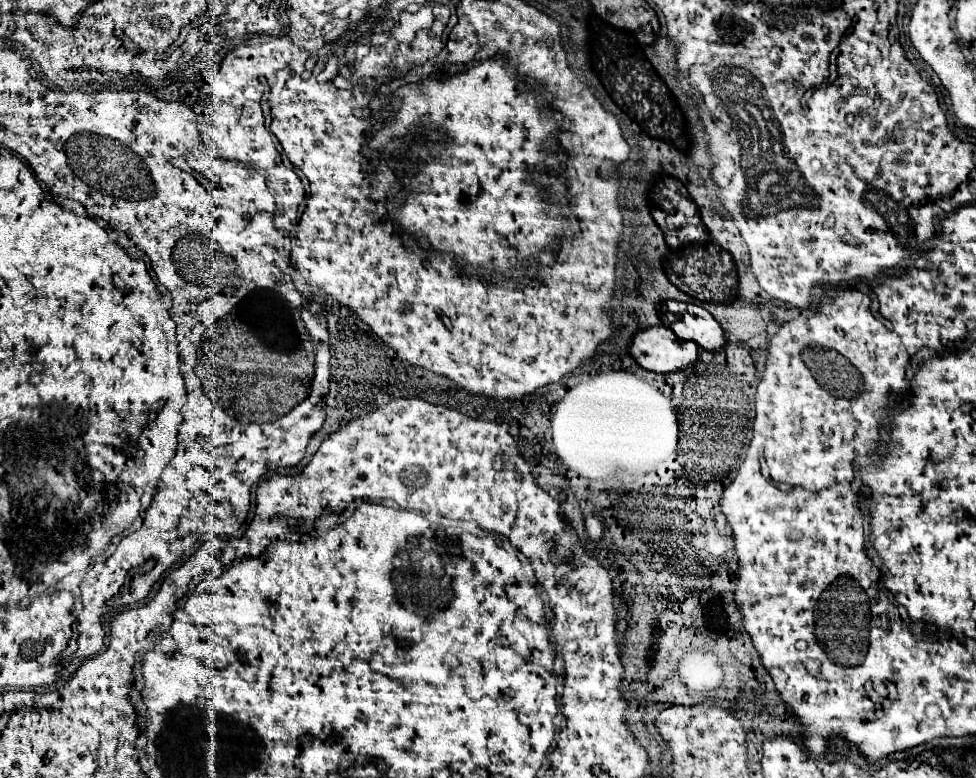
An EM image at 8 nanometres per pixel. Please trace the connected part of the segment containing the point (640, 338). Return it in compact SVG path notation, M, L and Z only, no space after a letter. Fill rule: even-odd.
M666 325L648 327L634 335L630 355L648 371L674 373L700 361L700 349L694 341L684 341Z

